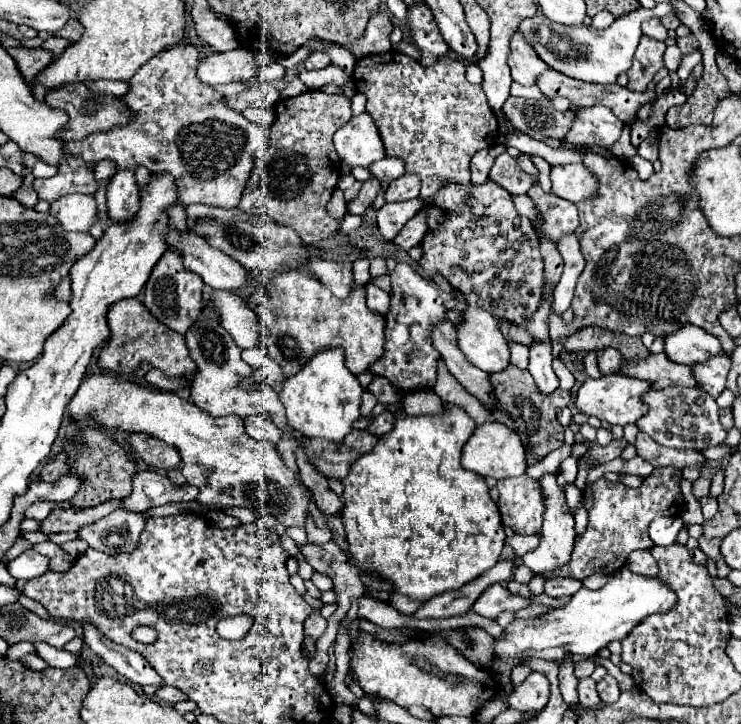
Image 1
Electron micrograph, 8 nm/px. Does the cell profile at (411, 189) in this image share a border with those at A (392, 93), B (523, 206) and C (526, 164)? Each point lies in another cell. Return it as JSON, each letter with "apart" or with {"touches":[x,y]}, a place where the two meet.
{"A":{"touches":[419,177]},"B":"apart","C":"apart"}

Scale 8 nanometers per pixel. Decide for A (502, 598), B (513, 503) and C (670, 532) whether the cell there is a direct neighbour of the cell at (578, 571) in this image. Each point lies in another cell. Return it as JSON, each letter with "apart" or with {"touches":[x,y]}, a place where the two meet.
{"A":"apart","B":"apart","C":{"touches":[653,520]}}

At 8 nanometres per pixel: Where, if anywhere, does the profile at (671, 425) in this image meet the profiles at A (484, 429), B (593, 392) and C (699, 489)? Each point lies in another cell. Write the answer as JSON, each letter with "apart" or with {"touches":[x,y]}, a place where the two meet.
{"A":"apart","B":{"touches":[645,403]},"C":"apart"}

